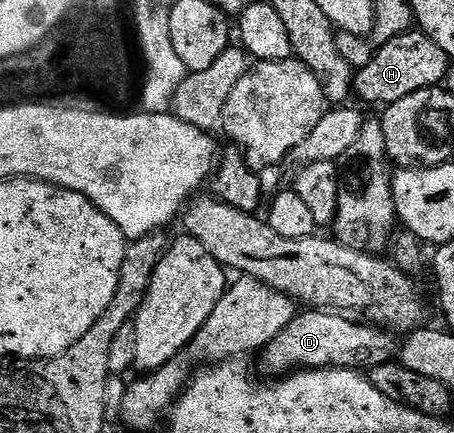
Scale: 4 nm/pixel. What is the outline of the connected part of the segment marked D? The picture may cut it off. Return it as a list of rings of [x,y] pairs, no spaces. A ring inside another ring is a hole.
[[[304,308],[296,312],[293,323],[289,323],[289,327],[285,327],[273,343],[261,350],[257,360],[271,379],[282,379],[304,369],[369,371],[373,367],[381,367],[381,363],[396,360],[397,341],[394,339],[388,330],[370,323],[360,323],[338,311]]]

